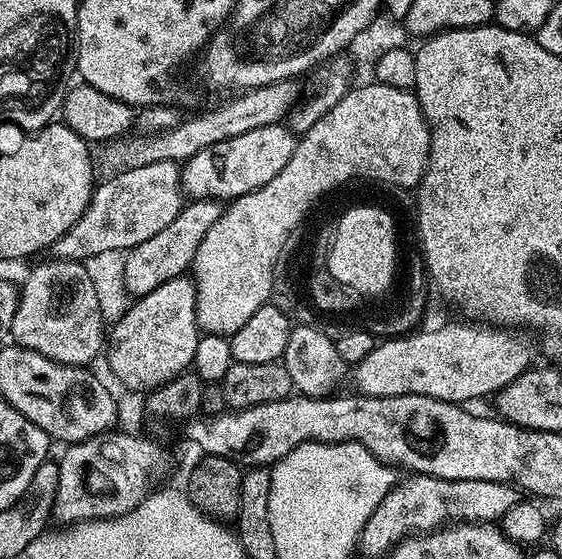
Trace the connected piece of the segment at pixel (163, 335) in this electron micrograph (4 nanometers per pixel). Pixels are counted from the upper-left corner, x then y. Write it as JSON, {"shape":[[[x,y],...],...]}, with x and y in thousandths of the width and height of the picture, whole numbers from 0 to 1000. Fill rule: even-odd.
{"shape":[[[342,497],[306,499],[283,510],[283,517],[249,530],[217,560],[201,596],[198,589],[198,605],[190,614],[194,657],[219,691],[231,692],[237,699],[263,703],[342,658],[347,621],[354,617],[358,603],[359,594],[351,583],[351,515],[343,512]]]}

